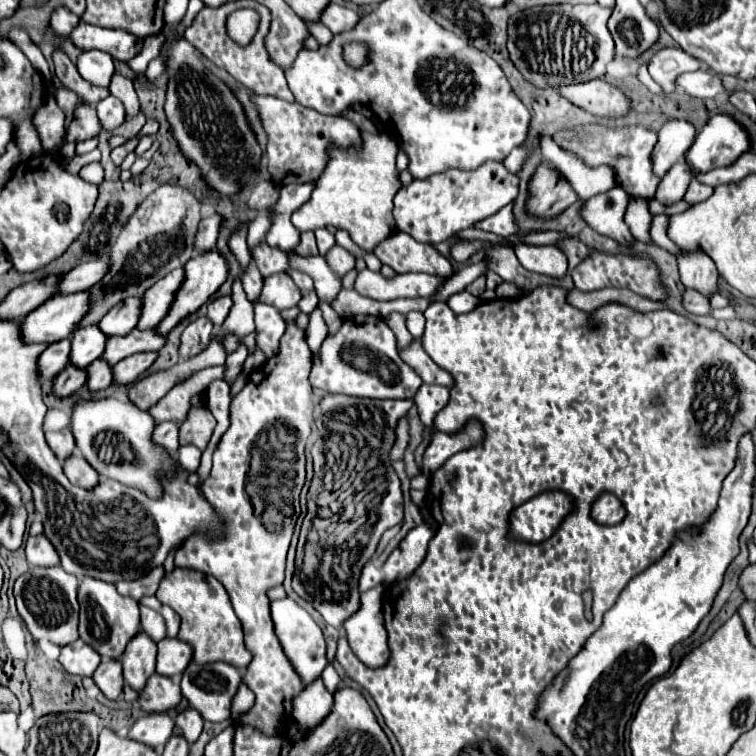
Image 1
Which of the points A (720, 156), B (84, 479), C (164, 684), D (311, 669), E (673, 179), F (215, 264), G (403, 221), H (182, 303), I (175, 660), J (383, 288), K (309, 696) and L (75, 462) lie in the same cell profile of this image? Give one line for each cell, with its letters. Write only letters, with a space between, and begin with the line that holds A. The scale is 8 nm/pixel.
A
B L
C
D
E
F H
G
I
J
K

